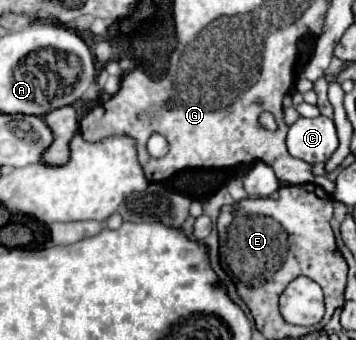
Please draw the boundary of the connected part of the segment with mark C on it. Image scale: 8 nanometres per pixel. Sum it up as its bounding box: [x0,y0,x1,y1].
[287,118,339,164]

